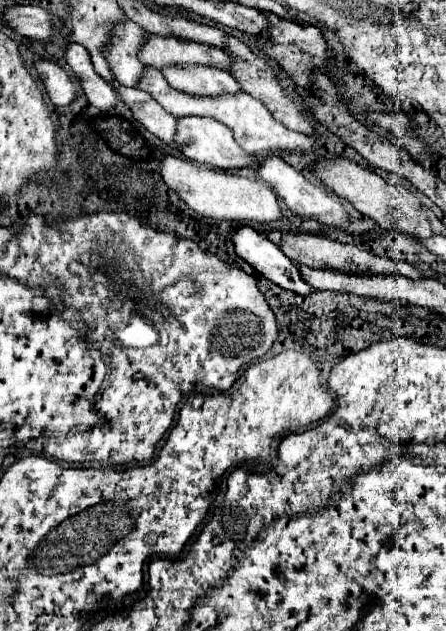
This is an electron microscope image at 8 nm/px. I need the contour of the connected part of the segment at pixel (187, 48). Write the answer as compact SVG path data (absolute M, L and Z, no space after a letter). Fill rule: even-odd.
M145 33L143 47L139 49L139 61L143 65L153 65L163 69L165 65L211 65L229 71L231 59L225 51L213 45L203 45L187 39L175 39L173 35L163 37L155 33Z

